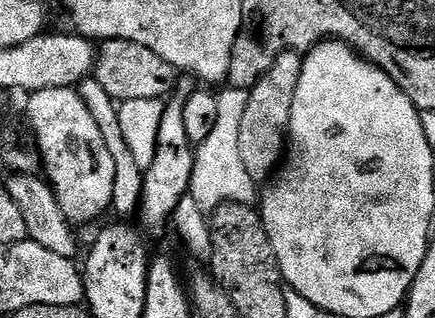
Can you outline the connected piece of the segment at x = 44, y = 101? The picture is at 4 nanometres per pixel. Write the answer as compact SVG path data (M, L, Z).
M74 87L36 91L29 94L27 101L30 102L26 105L26 117L30 120L31 131L34 132L32 141L37 148L45 180L58 196L60 211L64 211L64 215L74 227L96 220L105 209L111 208L112 183L116 183L116 166L112 155L108 152L108 143L104 143L104 135L100 135L100 127L96 124L96 119L92 119L84 99Z

